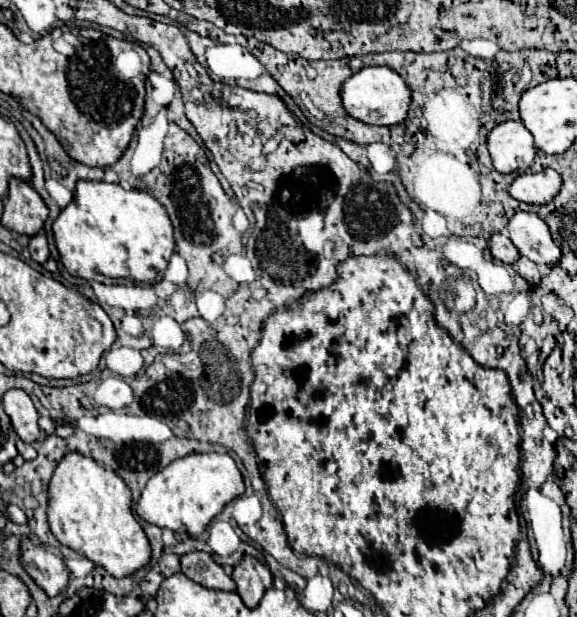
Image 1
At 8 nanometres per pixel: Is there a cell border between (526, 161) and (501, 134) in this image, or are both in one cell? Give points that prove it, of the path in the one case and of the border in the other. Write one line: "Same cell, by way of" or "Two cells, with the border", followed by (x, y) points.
Same cell, by way of (515, 146)

